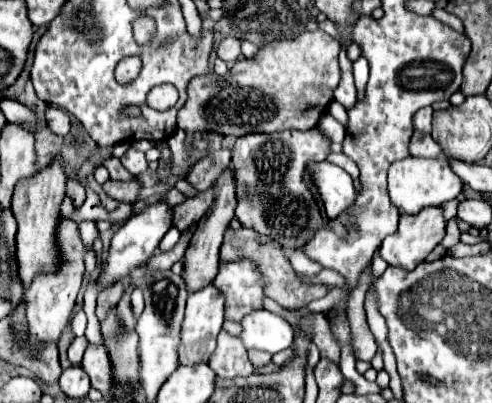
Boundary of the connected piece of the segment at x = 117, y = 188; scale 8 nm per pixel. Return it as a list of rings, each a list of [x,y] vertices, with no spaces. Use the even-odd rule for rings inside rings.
[[[109,179],[107,183],[103,183],[103,189],[109,197],[121,201],[121,203],[135,203],[139,191],[141,191],[141,181],[133,179],[133,181],[113,181]]]

